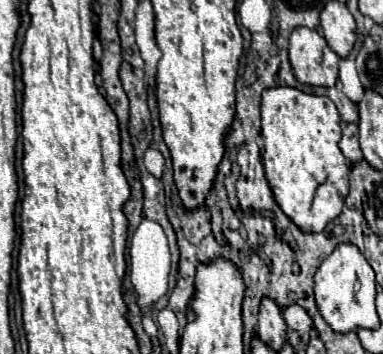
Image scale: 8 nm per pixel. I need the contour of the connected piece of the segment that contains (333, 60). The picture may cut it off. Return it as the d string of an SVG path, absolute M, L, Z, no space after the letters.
M298 27L290 35L288 47L294 75L300 83L334 87L338 81L340 57L328 47L318 29Z

